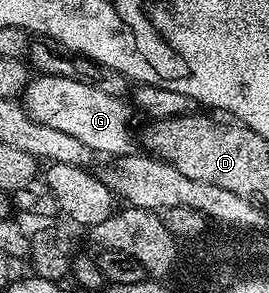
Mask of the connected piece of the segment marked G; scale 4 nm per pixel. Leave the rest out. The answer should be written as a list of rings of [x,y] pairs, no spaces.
[[[39,74],[28,79],[21,103],[32,118],[41,122],[41,126],[53,126],[53,130],[61,130],[77,138],[77,142],[85,142],[92,153],[104,152],[110,158],[118,158],[132,151],[132,109],[120,97],[105,94],[102,86],[89,86],[85,82],[73,82],[73,78]]]

